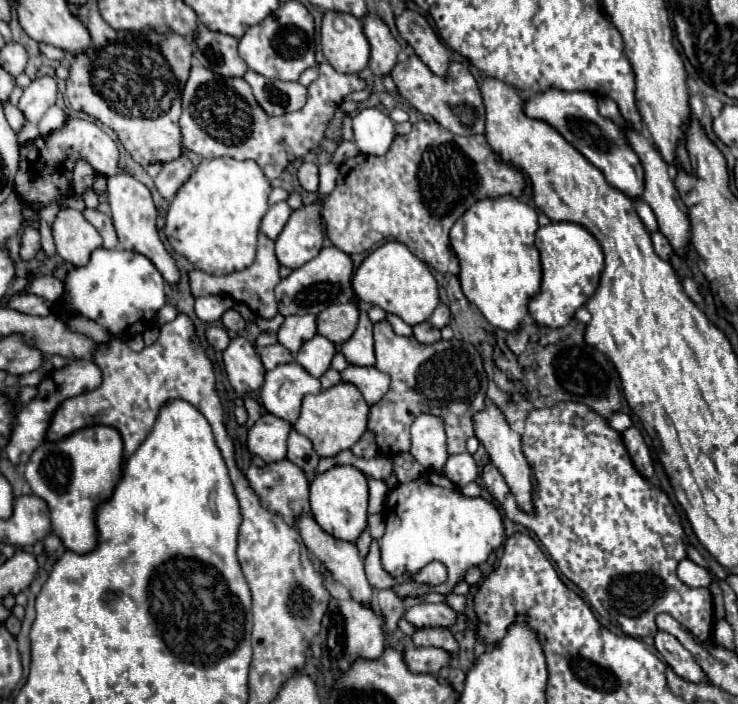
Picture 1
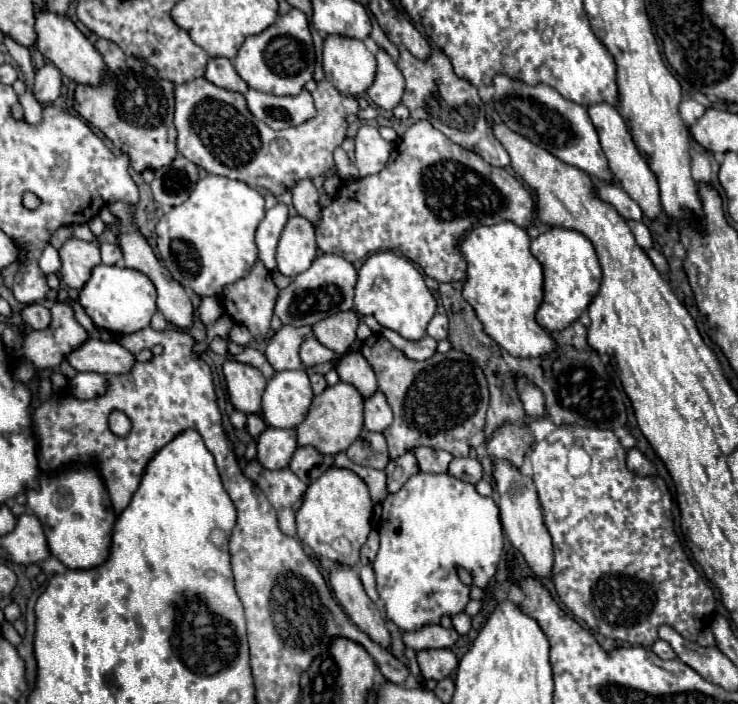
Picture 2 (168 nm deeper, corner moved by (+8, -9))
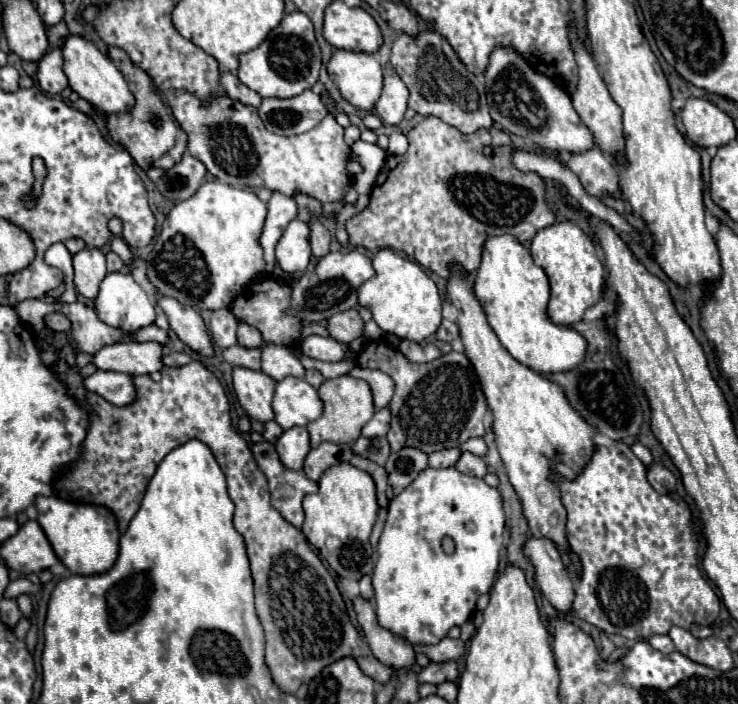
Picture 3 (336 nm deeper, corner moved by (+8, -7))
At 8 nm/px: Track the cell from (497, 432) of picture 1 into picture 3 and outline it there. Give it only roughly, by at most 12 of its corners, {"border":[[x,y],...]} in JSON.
{"border":[[550,539],[524,547],[542,595],[558,613],[574,613],[574,579]]}

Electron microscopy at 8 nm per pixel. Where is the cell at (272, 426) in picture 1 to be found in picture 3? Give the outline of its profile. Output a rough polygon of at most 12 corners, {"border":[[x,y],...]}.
{"border":[[292,427],[276,441],[288,469],[300,471],[310,451],[306,427]]}

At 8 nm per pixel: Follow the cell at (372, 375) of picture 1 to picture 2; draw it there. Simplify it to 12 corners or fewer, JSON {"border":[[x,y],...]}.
{"border":[[384,393],[364,399],[364,427],[384,431],[392,423],[392,409]]}

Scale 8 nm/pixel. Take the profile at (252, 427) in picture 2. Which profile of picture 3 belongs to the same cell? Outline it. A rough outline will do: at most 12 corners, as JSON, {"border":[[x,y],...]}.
{"border":[[276,421],[264,423],[264,439],[276,443],[284,429]]}

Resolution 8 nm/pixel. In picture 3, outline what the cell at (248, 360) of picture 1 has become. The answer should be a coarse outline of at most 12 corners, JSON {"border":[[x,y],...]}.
{"border":[[234,369],[234,391],[250,419],[272,421],[276,381]]}

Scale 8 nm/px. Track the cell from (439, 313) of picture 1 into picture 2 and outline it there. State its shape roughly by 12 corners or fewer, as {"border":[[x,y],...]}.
{"border":[[436,313],[428,335],[436,341],[448,337],[448,317]]}

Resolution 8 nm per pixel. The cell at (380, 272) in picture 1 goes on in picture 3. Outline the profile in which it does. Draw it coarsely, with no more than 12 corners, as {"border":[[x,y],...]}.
{"border":[[392,249],[358,289],[386,333],[416,343],[442,321],[436,283]]}

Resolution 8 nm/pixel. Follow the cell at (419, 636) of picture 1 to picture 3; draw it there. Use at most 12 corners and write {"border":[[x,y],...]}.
{"border":[[430,663],[418,673],[420,683],[440,685],[458,679],[458,665]]}

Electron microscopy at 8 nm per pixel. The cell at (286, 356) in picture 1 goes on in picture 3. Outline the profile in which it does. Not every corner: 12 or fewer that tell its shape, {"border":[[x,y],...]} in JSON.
{"border":[[224,349],[232,367],[260,369],[260,349]]}

